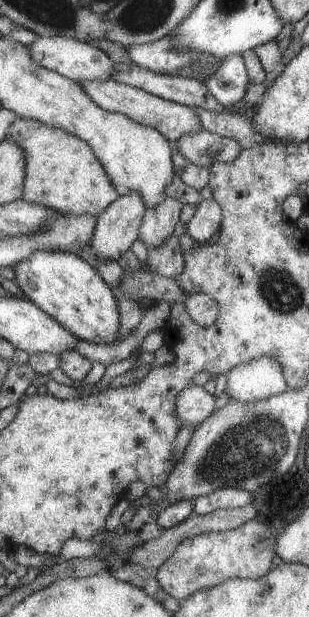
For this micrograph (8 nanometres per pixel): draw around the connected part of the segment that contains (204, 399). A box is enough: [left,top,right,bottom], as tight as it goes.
[176,386,215,426]

